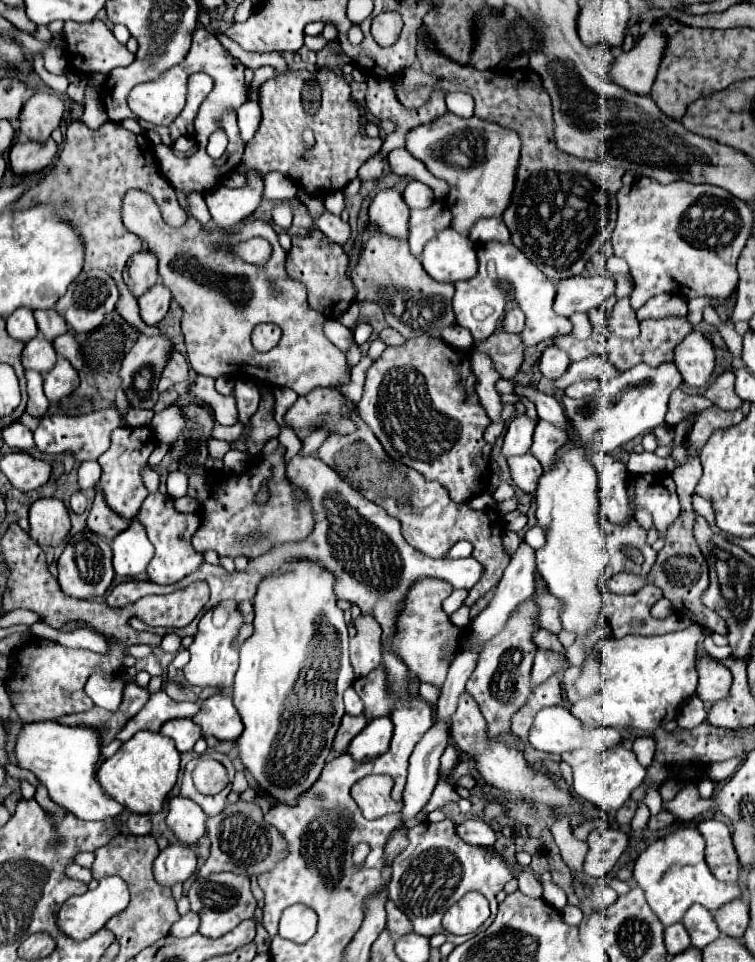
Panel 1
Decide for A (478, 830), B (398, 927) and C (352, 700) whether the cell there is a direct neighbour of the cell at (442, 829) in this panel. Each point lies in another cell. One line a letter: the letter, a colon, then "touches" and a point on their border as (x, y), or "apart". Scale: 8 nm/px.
A: touches (465, 841)
B: touches (403, 912)
C: apart

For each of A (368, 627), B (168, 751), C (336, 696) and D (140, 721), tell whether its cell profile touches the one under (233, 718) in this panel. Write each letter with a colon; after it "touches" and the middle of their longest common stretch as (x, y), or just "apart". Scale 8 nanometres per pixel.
A: apart
B: apart
C: touches (239, 714)
D: touches (198, 710)

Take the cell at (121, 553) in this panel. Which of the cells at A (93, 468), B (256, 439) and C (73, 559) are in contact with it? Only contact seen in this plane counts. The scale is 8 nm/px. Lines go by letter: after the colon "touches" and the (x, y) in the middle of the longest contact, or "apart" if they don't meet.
A: apart
B: apart
C: touches (111, 558)

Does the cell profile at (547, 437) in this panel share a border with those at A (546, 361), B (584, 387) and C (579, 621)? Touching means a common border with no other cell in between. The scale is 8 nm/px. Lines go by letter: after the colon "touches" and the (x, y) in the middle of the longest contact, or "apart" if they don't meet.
A: apart
B: apart
C: touches (557, 459)

